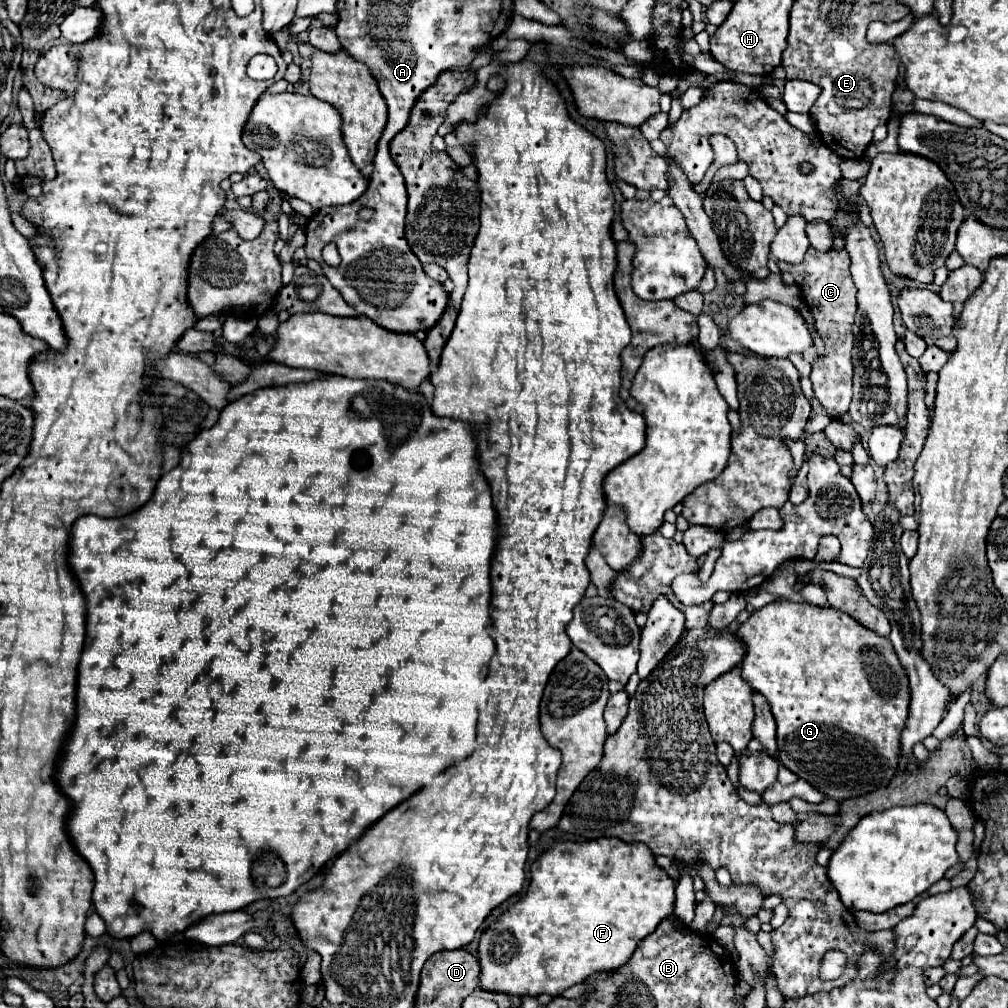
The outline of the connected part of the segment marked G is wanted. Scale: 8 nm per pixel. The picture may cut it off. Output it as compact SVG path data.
M777 599L769 605L765 605L763 609L757 609L739 627L737 635L747 645L747 655L741 663L741 675L757 693L761 693L769 701L771 713L773 713L775 723L777 723L779 759L789 771L793 771L797 777L805 779L817 791L821 791L825 797L831 797L835 801L867 795L879 787L885 787L895 777L897 767L899 767L899 735L901 735L905 721L907 721L907 707L911 701L911 691L909 691L907 673L901 667L901 663L895 655L895 649L891 647L891 641L887 637L879 637L873 631L867 631L863 625L859 625L855 619L851 619L847 613L837 611L833 607L815 607L811 603L793 603L789 599Z

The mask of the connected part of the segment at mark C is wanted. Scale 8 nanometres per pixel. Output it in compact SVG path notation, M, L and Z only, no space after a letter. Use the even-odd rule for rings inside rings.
M813 247L807 249L805 261L799 265L789 265L789 263L779 263L781 271L789 271L803 291L803 297L807 299L807 307L811 315L815 317L815 327L825 343L823 355L817 357L817 361L811 365L811 383L813 383L813 393L819 399L819 403L825 407L829 417L843 417L849 403L851 403L851 379L853 379L853 317L857 311L857 301L855 301L855 285L849 273L849 255L845 249L837 251L815 251Z

